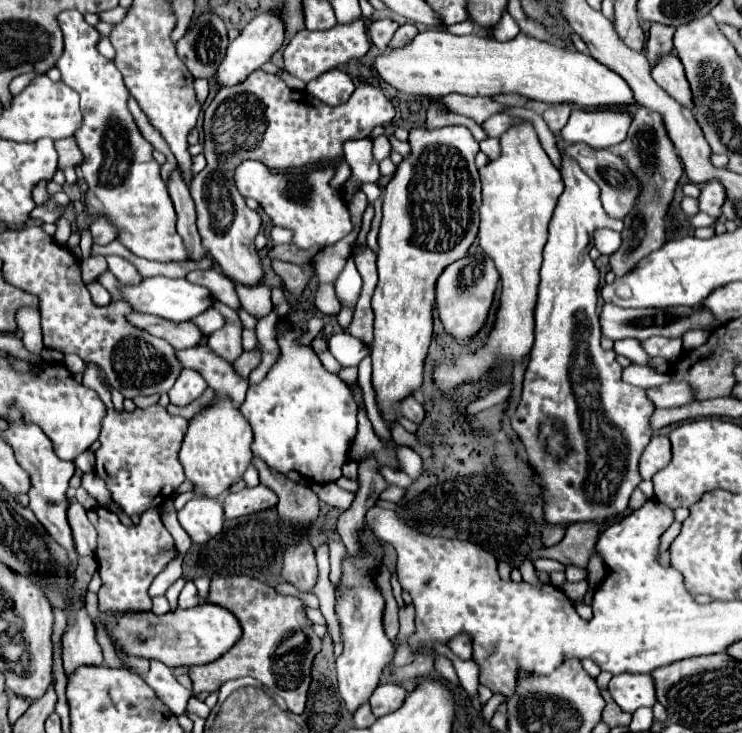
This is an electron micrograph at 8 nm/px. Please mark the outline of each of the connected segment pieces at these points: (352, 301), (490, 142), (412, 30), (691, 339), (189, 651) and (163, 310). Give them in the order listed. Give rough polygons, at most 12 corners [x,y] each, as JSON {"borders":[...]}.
{"borders":[[[352,262],[334,282],[342,304],[338,324],[346,330],[362,290],[362,278]],[[486,138],[480,142],[490,160],[500,154],[498,140]],[[402,24],[388,48],[400,48],[414,40],[418,28]],[[690,330],[682,337],[684,350],[704,344],[704,330]],[[218,604],[110,616],[126,654],[170,668],[224,656],[242,628]],[[144,278],[122,286],[132,310],[172,322],[216,302],[186,278]]]}

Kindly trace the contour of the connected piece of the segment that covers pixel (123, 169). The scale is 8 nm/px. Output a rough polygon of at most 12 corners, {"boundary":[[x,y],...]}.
{"boundary":[[58,16],[86,208],[146,260],[190,260],[100,34]]}

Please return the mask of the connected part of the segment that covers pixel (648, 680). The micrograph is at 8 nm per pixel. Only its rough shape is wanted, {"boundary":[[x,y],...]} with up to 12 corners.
{"boundary":[[622,672],[608,690],[624,712],[656,702],[652,674]]}

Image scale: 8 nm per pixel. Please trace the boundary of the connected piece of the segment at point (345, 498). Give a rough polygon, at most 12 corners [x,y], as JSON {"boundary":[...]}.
{"boundary":[[310,484],[318,498],[340,510],[348,510],[354,494],[336,484]]}

